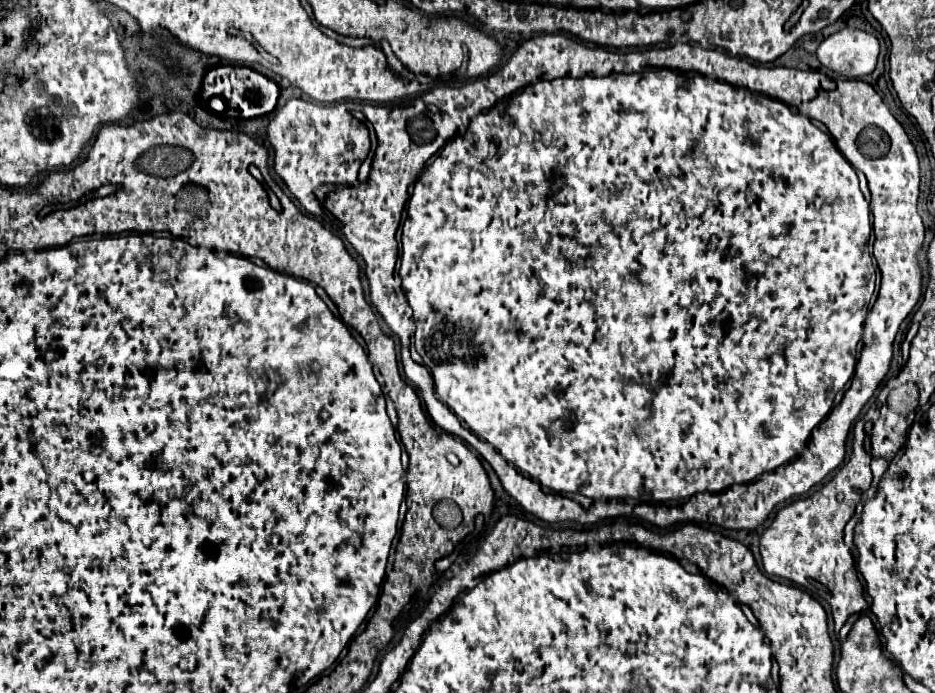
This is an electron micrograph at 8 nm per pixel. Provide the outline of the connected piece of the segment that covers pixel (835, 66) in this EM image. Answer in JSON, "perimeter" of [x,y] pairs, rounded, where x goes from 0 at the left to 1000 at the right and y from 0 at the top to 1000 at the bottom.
{"perimeter":[[[901,42],[875,68],[877,91],[907,114],[930,108],[937,100],[941,62],[935,51],[920,42]]]}

